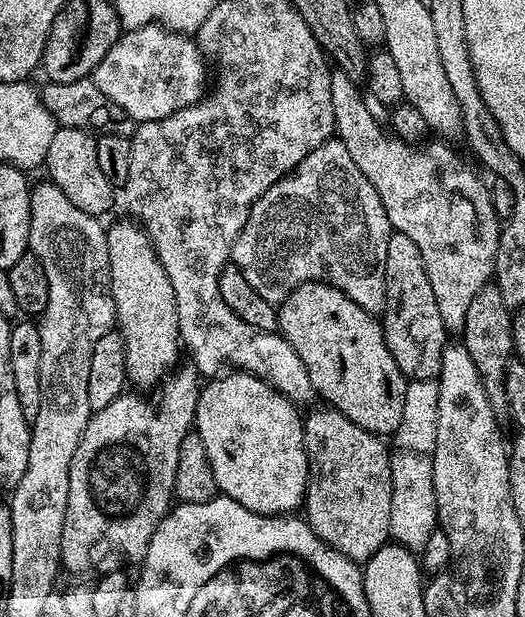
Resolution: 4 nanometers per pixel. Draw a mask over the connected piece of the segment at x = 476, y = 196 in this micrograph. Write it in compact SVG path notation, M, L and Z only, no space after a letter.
M331 70L330 84L337 139L342 142L344 149L348 149L348 157L356 161L360 173L364 173L364 177L372 181L372 189L380 193L380 201L384 205L384 213L388 213L391 228L404 233L404 237L409 237L416 244L416 249L420 249L428 281L432 281L432 294L436 297L436 305L440 308L440 317L447 332L461 333L464 329L464 319L468 317L468 309L476 293L480 293L480 289L494 273L500 220L490 200L488 183L474 172L475 164L469 159L470 164L454 148L457 146L446 141L433 141L434 143L426 141L421 145L415 145L406 142L405 139L399 139L397 135L387 130L364 107L363 92L359 84L349 79L342 71Z

